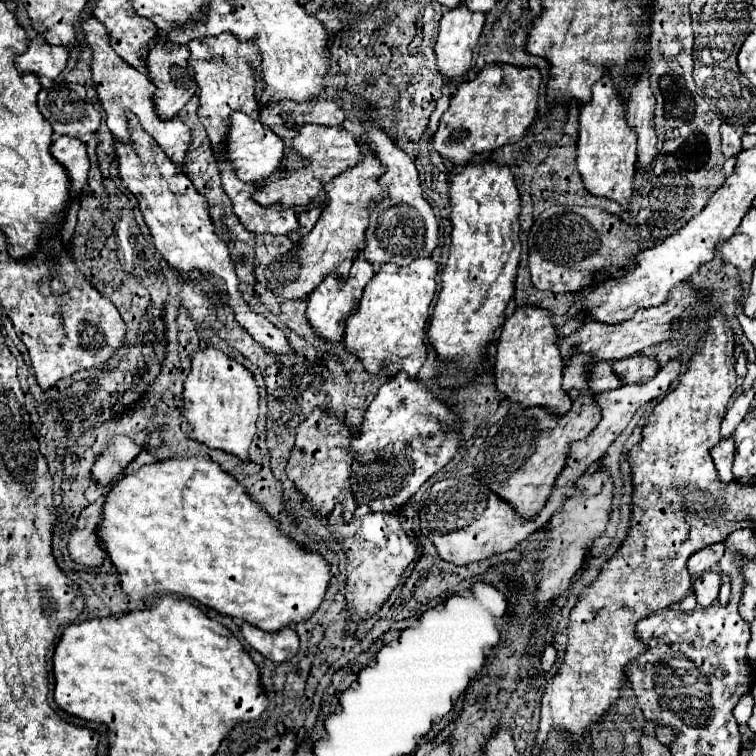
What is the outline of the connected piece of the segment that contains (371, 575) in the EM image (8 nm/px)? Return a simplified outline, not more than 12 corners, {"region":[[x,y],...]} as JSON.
{"region":[[404,512],[328,514],[348,556],[348,626],[370,618],[416,556]]}

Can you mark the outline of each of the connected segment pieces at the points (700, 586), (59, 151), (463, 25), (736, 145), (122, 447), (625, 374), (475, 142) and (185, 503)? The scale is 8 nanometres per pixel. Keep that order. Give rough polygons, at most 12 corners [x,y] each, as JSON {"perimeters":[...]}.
{"perimeters":[[[708,570],[692,584],[700,606],[718,598],[722,574]],[[72,136],[52,144],[52,156],[80,194],[90,170],[86,146]],[[444,12],[434,48],[438,72],[470,68],[486,14]],[[722,124],[724,156],[738,154],[746,126]],[[126,436],[114,438],[92,468],[110,486],[140,454]],[[644,354],[612,362],[612,370],[634,384],[658,372],[658,360]],[[486,64],[458,86],[434,150],[454,164],[520,142],[542,74]],[[212,460],[120,478],[98,532],[128,600],[280,632],[330,562]]]}

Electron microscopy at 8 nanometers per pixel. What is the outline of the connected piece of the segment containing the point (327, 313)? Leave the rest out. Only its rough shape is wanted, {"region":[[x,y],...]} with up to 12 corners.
{"region":[[364,258],[348,280],[328,276],[308,300],[318,336],[342,340],[348,316],[374,276]]}

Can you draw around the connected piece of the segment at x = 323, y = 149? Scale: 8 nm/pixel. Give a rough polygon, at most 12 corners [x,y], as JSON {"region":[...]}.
{"region":[[306,124],[292,146],[310,164],[264,178],[258,204],[308,206],[362,160],[344,126]]}

